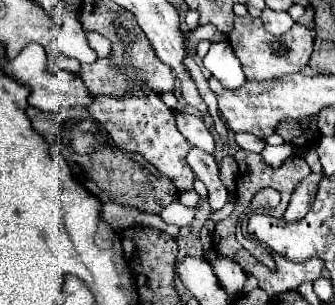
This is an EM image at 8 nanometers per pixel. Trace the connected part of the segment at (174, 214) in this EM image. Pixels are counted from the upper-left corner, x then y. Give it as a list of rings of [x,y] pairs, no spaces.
[[[179,201],[173,202],[159,212],[159,216],[163,218],[163,222],[167,224],[175,224],[179,228],[185,228],[192,224],[196,214],[196,208],[189,208],[182,205]]]

